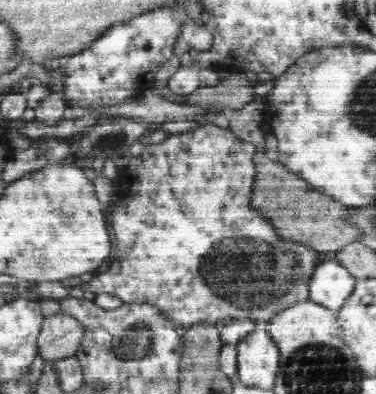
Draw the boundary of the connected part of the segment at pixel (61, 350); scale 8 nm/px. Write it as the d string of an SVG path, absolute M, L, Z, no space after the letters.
M59 311L43 320L37 352L44 364L74 355L79 350L84 327L78 319Z

